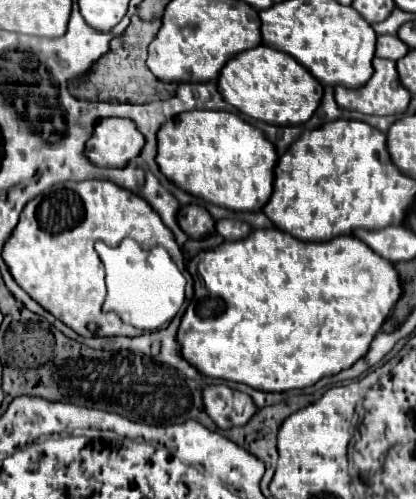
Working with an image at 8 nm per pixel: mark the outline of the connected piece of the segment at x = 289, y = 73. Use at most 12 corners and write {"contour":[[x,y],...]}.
{"contour":[[258,45],[218,89],[240,113],[306,123],[324,95],[292,55]]}

